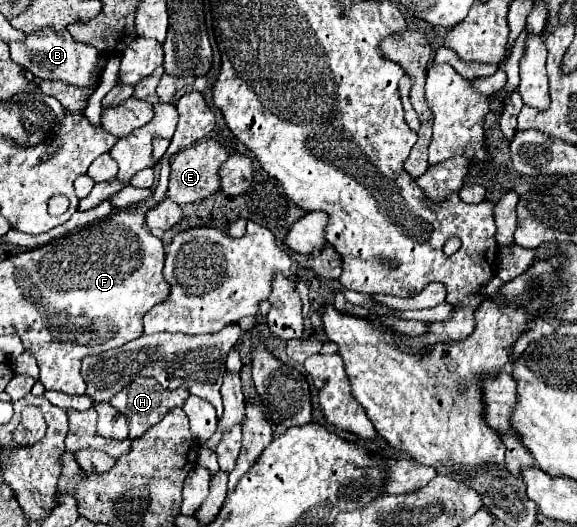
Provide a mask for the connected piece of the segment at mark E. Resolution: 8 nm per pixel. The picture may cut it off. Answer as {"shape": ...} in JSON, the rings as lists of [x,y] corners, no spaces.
{"shape":[[[204,138],[184,150],[180,150],[176,156],[172,156],[170,162],[170,186],[168,186],[168,198],[174,200],[178,206],[204,200],[212,196],[220,188],[220,176],[218,168],[220,164],[230,156],[230,150],[220,146],[214,138]]]}

